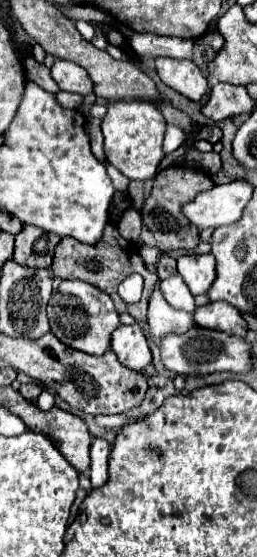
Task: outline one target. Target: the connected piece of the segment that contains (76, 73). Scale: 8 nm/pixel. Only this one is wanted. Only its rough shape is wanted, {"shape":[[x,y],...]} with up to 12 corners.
{"shape":[[68,60],[50,68],[60,90],[90,94],[88,72]]}

